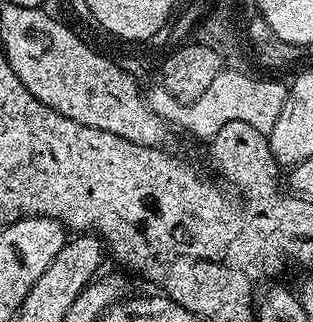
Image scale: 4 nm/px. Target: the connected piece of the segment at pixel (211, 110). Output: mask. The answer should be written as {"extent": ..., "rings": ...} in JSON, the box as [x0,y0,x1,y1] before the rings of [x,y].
{"extent":[148,69,287,140],"rings":[[[222,69],[212,80],[212,85],[200,100],[189,104],[176,101],[167,90],[155,88],[148,94],[150,107],[167,123],[179,122],[190,134],[198,138],[213,140],[224,124],[243,122],[252,124],[260,133],[269,135],[270,129],[276,124],[276,116],[280,116],[280,108],[286,103],[287,87],[278,82],[269,82],[266,78],[253,78],[250,72]]]}

